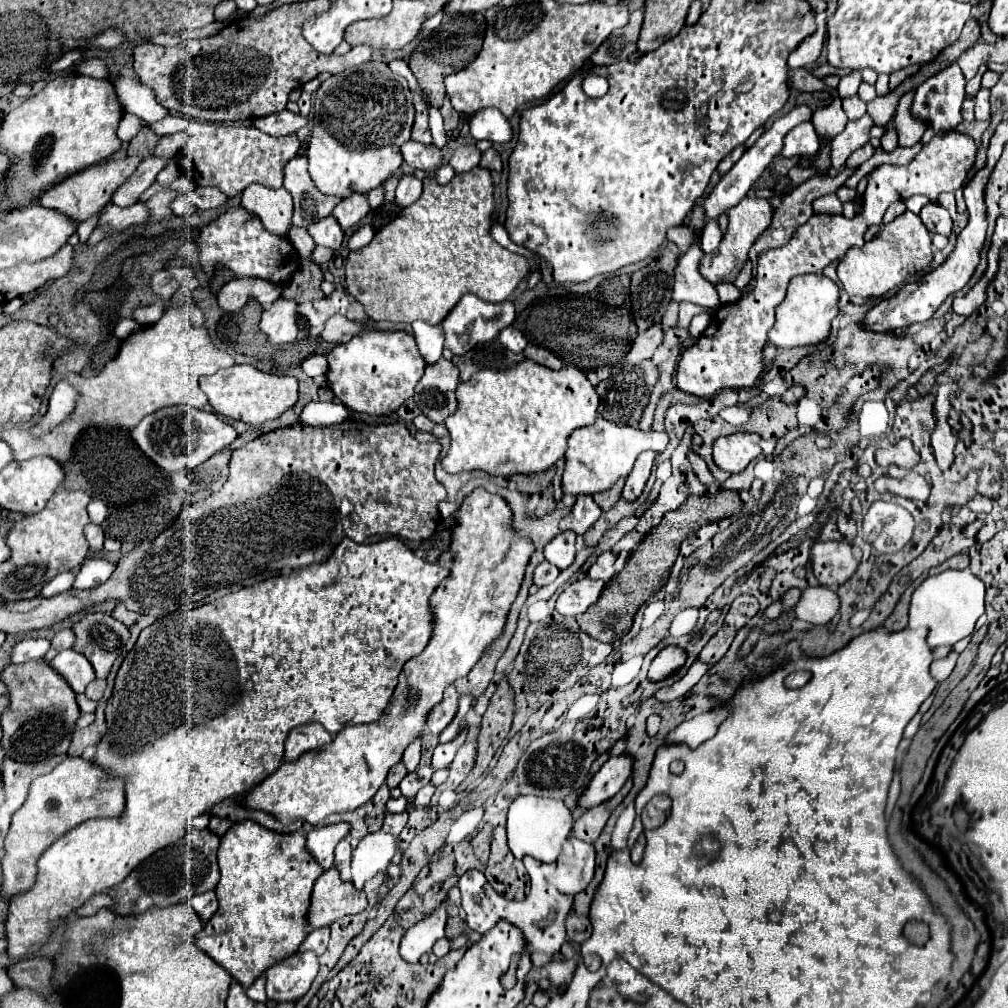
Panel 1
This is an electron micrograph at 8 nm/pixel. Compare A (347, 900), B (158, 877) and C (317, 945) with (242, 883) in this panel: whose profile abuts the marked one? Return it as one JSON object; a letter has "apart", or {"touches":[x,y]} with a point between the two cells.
{"A":{"touches":[311,895]},"B":{"touches":[218,864]},"C":{"touches":[304,939]}}

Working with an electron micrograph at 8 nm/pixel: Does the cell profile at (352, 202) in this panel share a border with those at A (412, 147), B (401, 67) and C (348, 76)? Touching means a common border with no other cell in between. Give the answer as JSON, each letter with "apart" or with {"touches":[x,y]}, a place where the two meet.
{"A":"apart","B":"apart","C":{"touches":[352,193]}}

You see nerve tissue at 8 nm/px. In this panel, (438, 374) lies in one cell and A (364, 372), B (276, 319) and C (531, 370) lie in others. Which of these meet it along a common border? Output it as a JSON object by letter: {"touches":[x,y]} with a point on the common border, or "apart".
{"A":{"touches":[418,380]},"B":"apart","C":{"touches":[456,401]}}

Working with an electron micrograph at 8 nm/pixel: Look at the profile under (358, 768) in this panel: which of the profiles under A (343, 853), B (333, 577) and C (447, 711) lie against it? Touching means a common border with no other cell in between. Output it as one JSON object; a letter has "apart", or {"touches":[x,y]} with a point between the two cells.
{"A":"apart","B":{"touches":[405,663]},"C":{"touches":[434,707]}}

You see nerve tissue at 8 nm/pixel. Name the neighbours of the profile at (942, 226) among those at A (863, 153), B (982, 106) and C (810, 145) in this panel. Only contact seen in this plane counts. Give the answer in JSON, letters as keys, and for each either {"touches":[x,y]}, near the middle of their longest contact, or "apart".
{"A":"apart","B":"apart","C":"apart"}

